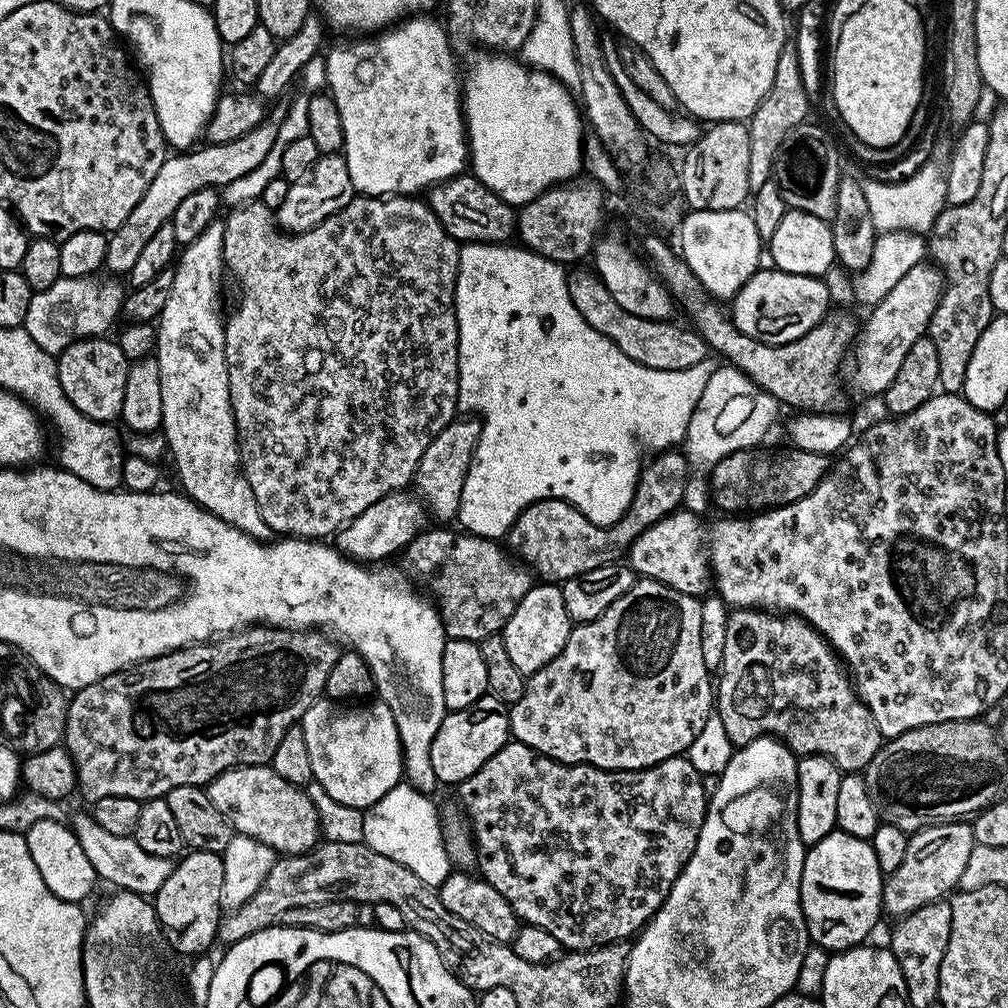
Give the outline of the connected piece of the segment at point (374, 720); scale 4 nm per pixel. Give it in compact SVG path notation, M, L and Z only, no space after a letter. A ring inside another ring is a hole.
M321 698L306 710L304 719L299 721L300 728L306 734L306 751L310 754L310 770L313 781L322 784L327 794L345 806L361 810L372 807L382 794L386 794L395 784L401 783L404 776L404 751L400 748L398 726L390 706L375 702L369 708L345 706L343 703Z

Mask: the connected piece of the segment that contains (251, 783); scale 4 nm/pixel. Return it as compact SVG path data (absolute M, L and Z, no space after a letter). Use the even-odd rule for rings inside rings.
M242 764L231 768L215 776L206 791L239 835L254 838L278 854L297 856L316 847L321 839L318 810L305 789L278 778L270 766Z

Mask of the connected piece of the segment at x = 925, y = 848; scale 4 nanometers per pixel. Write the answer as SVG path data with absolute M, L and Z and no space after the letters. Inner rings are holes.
M968 822L932 824L911 833L902 866L898 866L898 870L891 872L884 881L883 915L903 918L935 900L945 899L959 885L962 870L970 859L970 850L974 850L976 844L972 825Z

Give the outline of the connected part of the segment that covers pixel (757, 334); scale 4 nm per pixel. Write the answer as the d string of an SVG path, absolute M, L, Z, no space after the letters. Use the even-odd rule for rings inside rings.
M779 270L764 271L756 271L730 301L730 319L737 330L755 340L776 342L787 328L807 330L829 315L828 288L823 279Z

